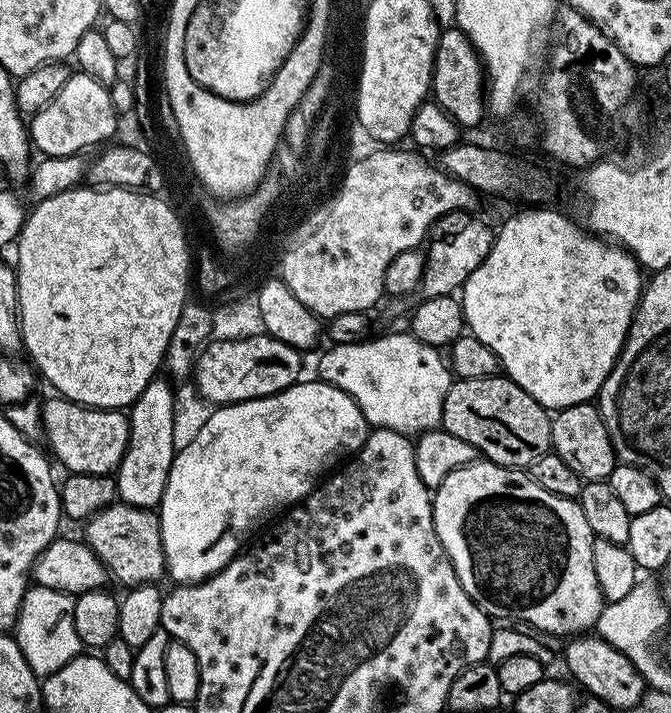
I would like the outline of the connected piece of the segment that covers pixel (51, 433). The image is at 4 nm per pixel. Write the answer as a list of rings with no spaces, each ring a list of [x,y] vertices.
[[[45,399],[42,404],[44,436],[52,447],[51,455],[56,455],[68,467],[69,473],[85,472],[103,476],[115,473],[128,445],[127,415],[120,410],[87,408],[86,405],[75,404],[72,400],[55,399]]]

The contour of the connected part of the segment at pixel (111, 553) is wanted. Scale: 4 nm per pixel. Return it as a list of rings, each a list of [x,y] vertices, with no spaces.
[[[123,502],[106,506],[94,514],[83,525],[84,543],[98,554],[100,561],[113,577],[116,576],[124,586],[137,584],[156,584],[165,579],[164,546],[160,517],[151,508],[135,508]]]

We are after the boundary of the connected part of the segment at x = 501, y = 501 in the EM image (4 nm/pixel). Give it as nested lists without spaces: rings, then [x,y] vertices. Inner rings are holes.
[[[480,458],[475,464],[467,464],[446,474],[446,482],[442,482],[442,486],[434,489],[432,513],[434,514],[434,530],[442,542],[444,553],[448,555],[448,561],[452,563],[458,574],[458,582],[462,582],[462,590],[466,590],[466,594],[470,594],[473,602],[487,616],[500,622],[525,620],[530,627],[537,628],[540,632],[553,632],[556,636],[564,636],[563,638],[571,637],[573,634],[584,634],[595,629],[606,601],[600,592],[598,578],[594,574],[594,562],[592,561],[594,537],[590,530],[590,522],[586,522],[586,514],[582,514],[580,505],[575,499],[568,499],[543,489],[527,471],[518,468],[503,468],[500,464],[493,464],[491,460]]]

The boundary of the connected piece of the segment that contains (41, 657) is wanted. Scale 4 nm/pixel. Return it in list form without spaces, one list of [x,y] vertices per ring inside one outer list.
[[[39,586],[29,587],[28,593],[24,595],[20,616],[16,619],[14,639],[36,677],[54,674],[59,668],[66,666],[66,662],[81,655],[78,630],[74,630],[75,605],[76,601],[69,593]]]

